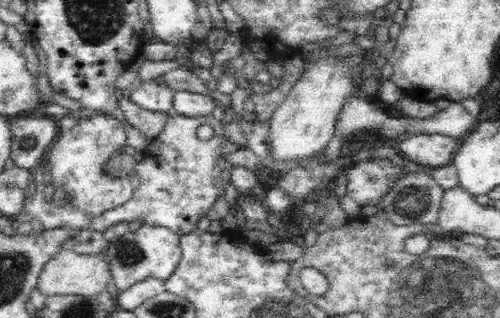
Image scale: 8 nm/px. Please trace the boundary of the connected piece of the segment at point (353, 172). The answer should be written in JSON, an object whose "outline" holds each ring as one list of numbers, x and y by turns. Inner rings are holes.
{"outline":[[376,160,362,162,360,166,347,166,347,178,350,180,348,184,347,194,355,199,362,208,370,206,385,189,387,182,392,177,400,176,400,170,388,160]]}

